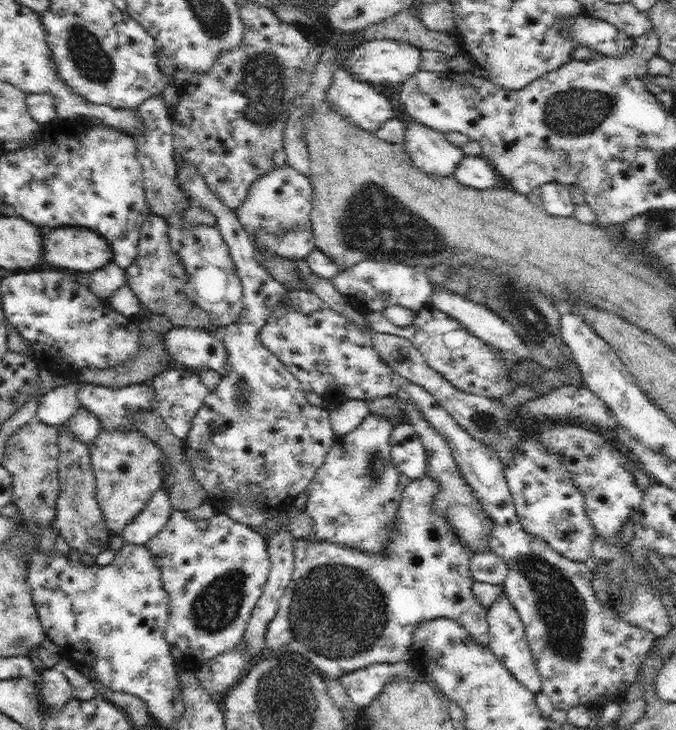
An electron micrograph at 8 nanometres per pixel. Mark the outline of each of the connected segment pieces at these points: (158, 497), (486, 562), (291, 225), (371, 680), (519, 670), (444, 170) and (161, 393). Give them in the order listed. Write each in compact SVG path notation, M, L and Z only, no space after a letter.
M158 490L144 510L125 527L122 532L124 541L128 544L145 545L164 529L172 512L168 490Z
M494 551L474 552L470 557L470 570L474 581L502 585L507 575L507 566Z
M289 165L282 166L263 173L250 184L248 196L234 209L234 215L250 237L255 236L256 231L281 235L311 222L312 197L309 177Z
M406 661L397 663L382 663L366 666L366 668L352 670L339 677L345 692L360 709L382 692L384 684L394 680L396 676L412 677L413 680L422 678L412 665Z
M504 595L498 596L494 606L488 609L487 621L489 624L489 649L496 655L498 660L528 689L531 693L536 694L542 692L542 682L538 674L537 666L534 662L534 655L529 647L526 638L524 623L520 620L520 615L514 609L512 602Z
M414 120L404 122L407 130L404 132L403 145L404 149L408 151L408 155L410 155L412 163L426 174L450 178L454 174L456 166L460 164L460 160L466 155L463 149L450 143L442 132L430 129Z
M166 368L161 373L155 374L152 380L148 381L148 385L151 385L157 402L155 410L160 413L172 433L184 440L190 430L194 416L204 404L204 399L209 395L208 389L194 372L176 368Z

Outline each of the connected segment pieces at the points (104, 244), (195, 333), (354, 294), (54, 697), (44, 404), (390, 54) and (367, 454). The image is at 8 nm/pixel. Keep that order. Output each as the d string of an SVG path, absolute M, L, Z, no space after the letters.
M86 227L42 228L42 255L46 263L58 270L92 272L114 261L112 247L104 237Z
M173 326L163 334L165 349L172 359L198 370L214 370L224 376L227 350L212 332L190 326Z
M371 259L342 270L331 281L342 296L347 296L348 300L358 306L364 305L367 310L383 311L388 305L398 305L420 312L424 306L429 305L433 296L433 286L426 272L422 266Z
M44 668L41 672L41 702L49 708L62 708L74 697L73 688L64 672Z
M76 380L75 383L46 391L38 403L37 415L40 420L55 427L64 425L82 407L78 398L79 384L80 382Z
M389 39L364 41L359 47L345 54L342 66L349 70L358 80L373 84L400 84L420 70L422 50L407 41Z
M368 413L361 423L348 434L337 439L336 447L331 448L326 460L314 476L308 492L308 502L304 511L314 520L314 535L308 540L326 540L348 547L356 547L372 555L381 555L385 544L394 534L397 510L406 486L411 480L402 475L392 461L390 439L396 422L386 417Z

